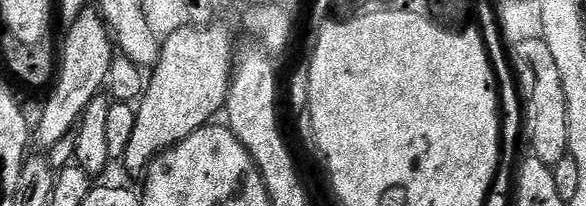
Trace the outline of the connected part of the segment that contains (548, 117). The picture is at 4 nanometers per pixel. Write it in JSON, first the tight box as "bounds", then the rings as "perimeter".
{"bounds":[510,38,570,168],"perimeter":[[[543,38],[522,41],[511,49],[513,51],[510,51],[510,63],[514,68],[514,79],[522,92],[522,99],[523,95],[525,99],[524,123],[528,126],[528,143],[532,146],[531,158],[542,161],[546,166],[552,168],[554,165],[558,165],[558,161],[562,161],[562,157],[568,155],[568,138],[570,137],[566,89],[562,85],[562,77],[558,73],[558,61],[554,61],[554,57],[550,53],[550,45],[546,45]]]}

